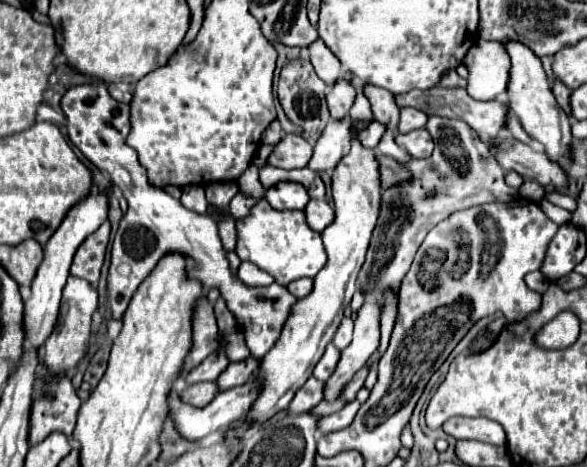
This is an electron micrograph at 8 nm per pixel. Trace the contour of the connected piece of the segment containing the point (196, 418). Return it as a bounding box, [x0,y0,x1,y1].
[168,380,260,440]

